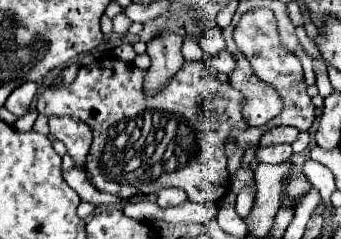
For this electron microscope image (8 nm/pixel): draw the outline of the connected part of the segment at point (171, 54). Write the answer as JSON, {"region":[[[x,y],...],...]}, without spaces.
{"region":[[[167,31],[147,43],[151,65],[145,75],[145,89],[149,89],[149,93],[159,93],[167,85],[169,77],[173,77],[177,69],[181,69],[181,63],[185,63],[181,55],[181,45],[183,39],[173,31]]]}

